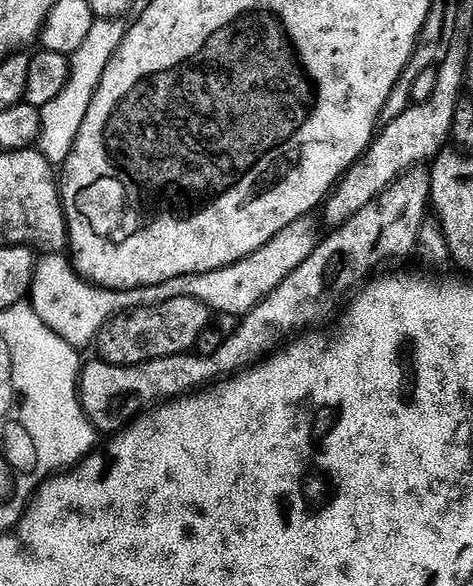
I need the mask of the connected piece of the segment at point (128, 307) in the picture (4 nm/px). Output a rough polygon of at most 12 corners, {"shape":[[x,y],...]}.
{"shape":[[62,253],[35,270],[30,305],[80,352],[112,318],[161,304],[85,281]]}

